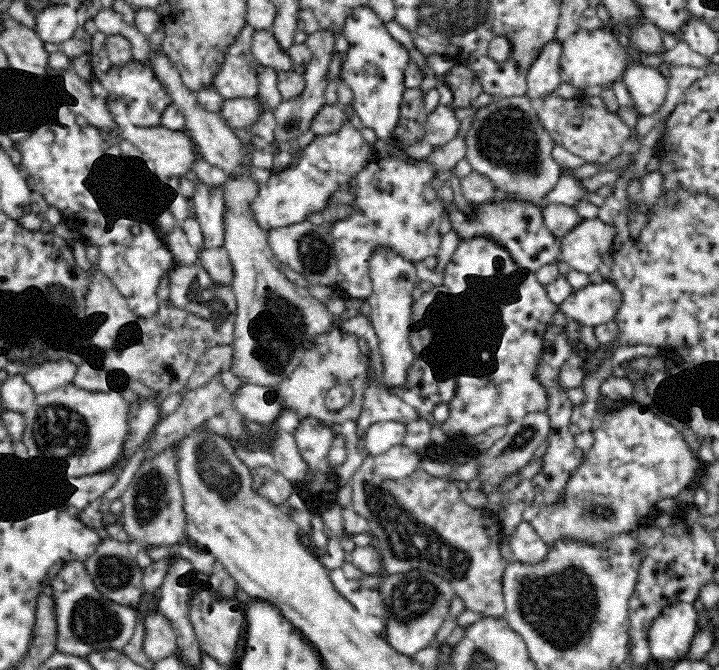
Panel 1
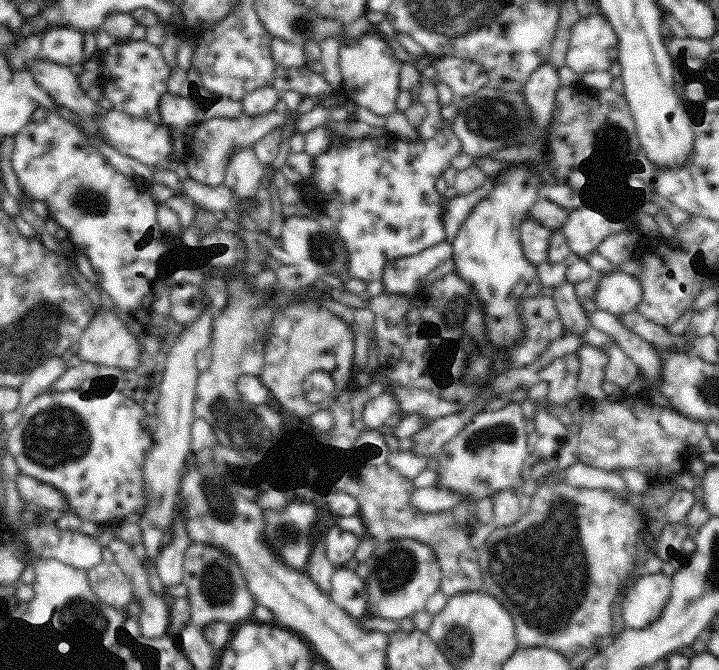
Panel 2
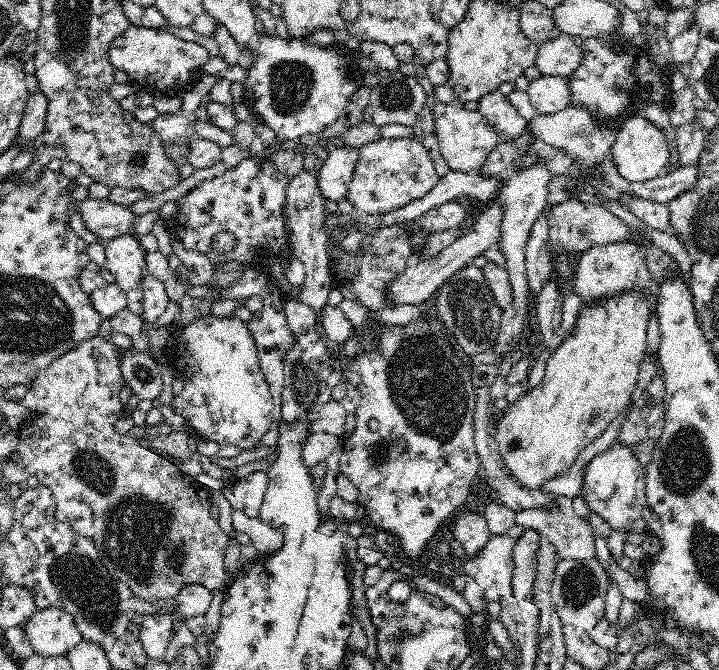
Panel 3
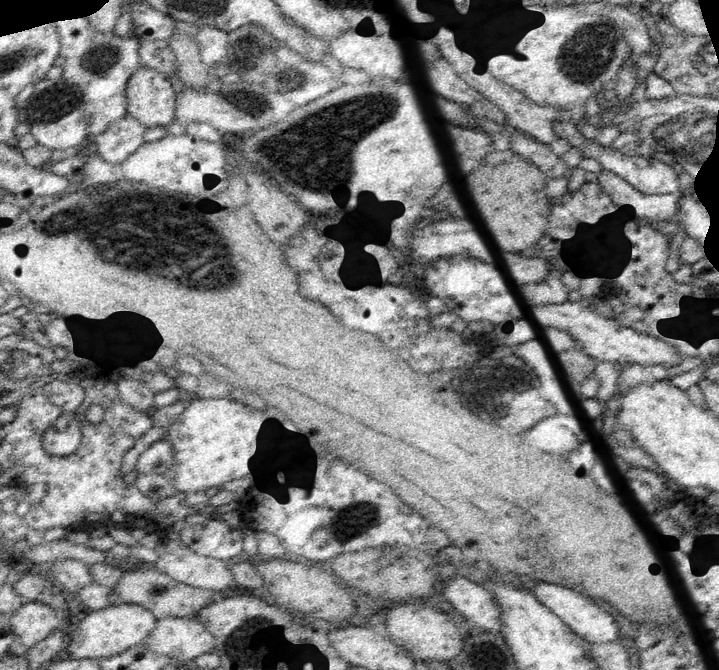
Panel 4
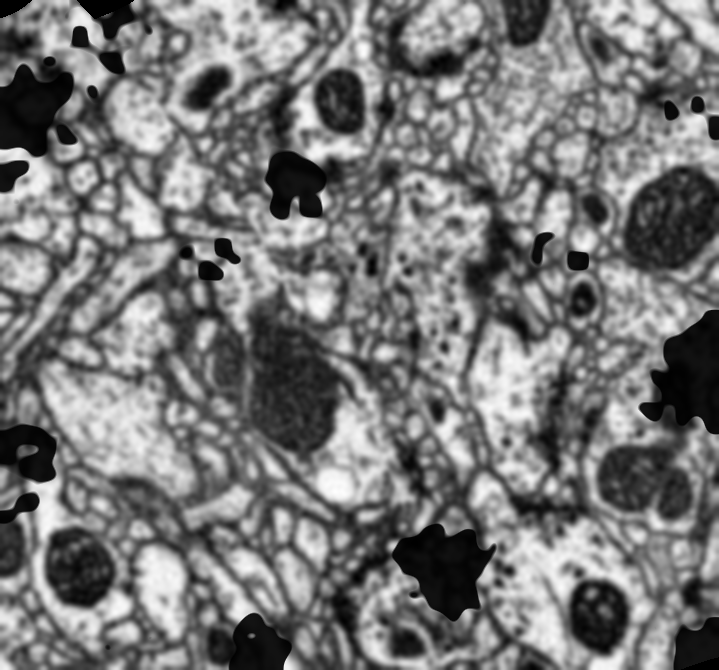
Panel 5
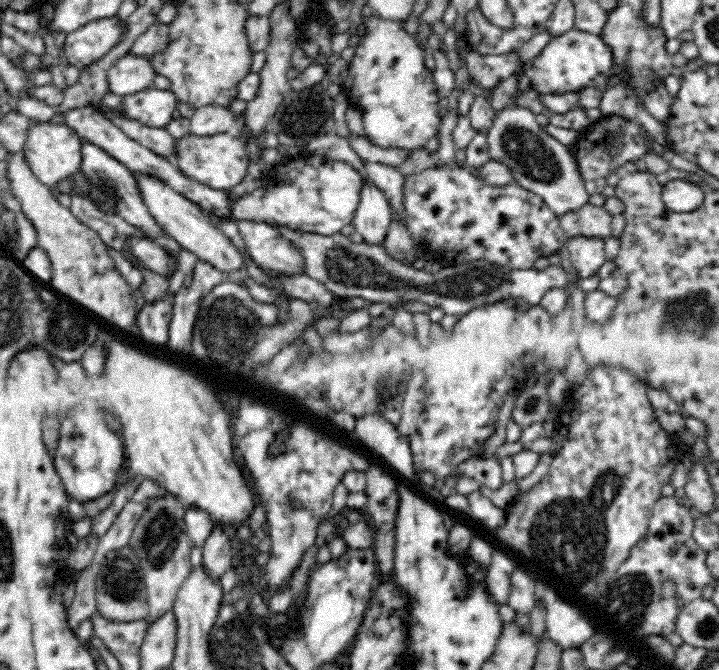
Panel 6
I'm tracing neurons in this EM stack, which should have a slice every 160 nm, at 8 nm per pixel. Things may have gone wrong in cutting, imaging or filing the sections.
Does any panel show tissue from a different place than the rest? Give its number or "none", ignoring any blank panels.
4

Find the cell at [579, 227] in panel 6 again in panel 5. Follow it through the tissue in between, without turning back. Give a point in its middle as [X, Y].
[569, 155]

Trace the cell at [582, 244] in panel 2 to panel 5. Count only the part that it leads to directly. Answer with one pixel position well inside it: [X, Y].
[555, 216]

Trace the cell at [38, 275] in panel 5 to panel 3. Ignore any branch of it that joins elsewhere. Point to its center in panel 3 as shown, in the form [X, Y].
[641, 153]

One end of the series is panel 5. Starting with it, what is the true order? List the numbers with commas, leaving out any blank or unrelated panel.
5, 3, 6, 1, 2

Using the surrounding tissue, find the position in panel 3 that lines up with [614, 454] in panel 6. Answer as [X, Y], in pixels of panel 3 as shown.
[96, 440]

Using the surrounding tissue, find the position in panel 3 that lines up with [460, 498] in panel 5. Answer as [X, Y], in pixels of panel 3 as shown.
[315, 500]

